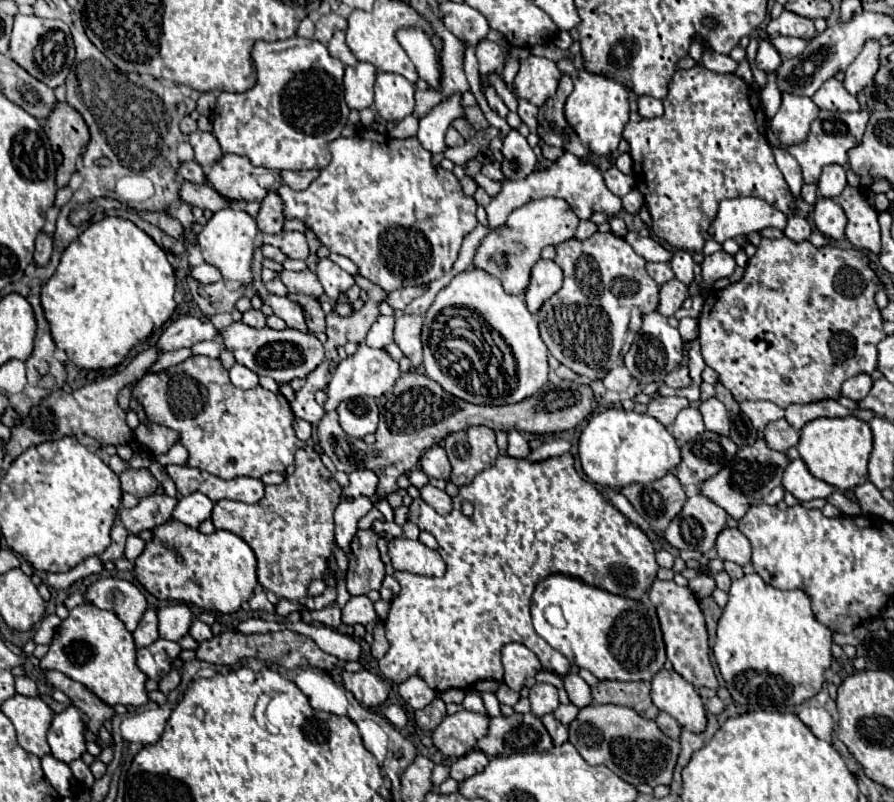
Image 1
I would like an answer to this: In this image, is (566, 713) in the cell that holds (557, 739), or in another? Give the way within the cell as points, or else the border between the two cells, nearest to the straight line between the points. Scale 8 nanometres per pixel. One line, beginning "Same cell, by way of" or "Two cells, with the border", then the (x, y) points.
Two cells, with the border (552, 714), (558, 721), (562, 722), (562, 725), (565, 725), (568, 728)

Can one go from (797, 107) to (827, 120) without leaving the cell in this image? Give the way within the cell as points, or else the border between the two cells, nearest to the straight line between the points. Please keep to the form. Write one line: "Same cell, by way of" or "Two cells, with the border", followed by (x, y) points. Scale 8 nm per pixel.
Two cells, with the border (768, 131), (772, 132), (781, 141), (781, 144), (795, 145), (796, 143), (803, 143), (810, 132), (811, 122), (818, 117), (821, 110)

